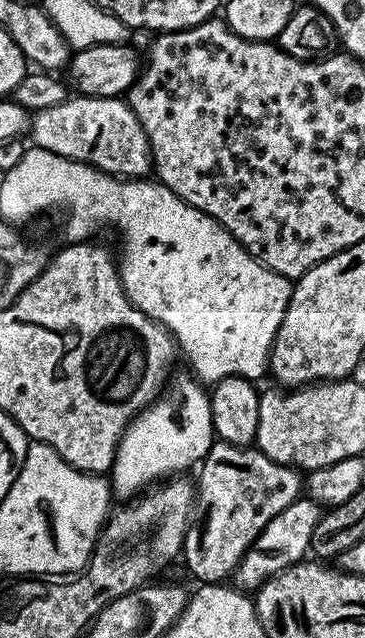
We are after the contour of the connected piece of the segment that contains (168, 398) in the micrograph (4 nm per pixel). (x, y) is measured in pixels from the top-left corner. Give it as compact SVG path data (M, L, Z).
M172 376L163 392L127 424L109 470L111 492L116 498L130 498L168 475L187 471L183 469L190 465L198 466L210 453L213 444L211 398L194 376L186 376Z

